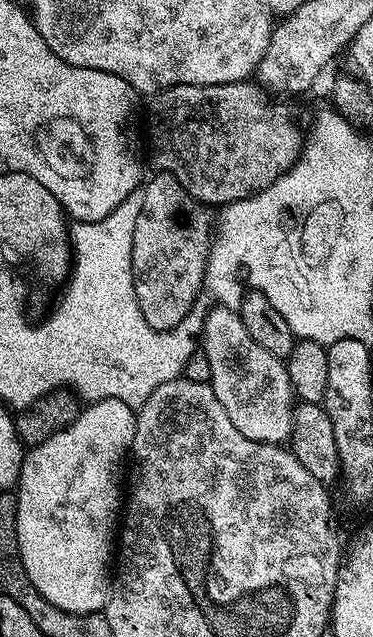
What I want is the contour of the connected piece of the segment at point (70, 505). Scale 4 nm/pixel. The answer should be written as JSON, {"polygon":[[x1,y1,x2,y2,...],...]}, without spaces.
{"polygon":[[121,399,90,402,69,427,47,437,45,443,30,446,19,468,17,482,17,543,19,558,29,583,53,607,70,613,98,613,107,608,107,594,113,580,113,550,117,526,125,501,125,462,135,438,136,410]]}

